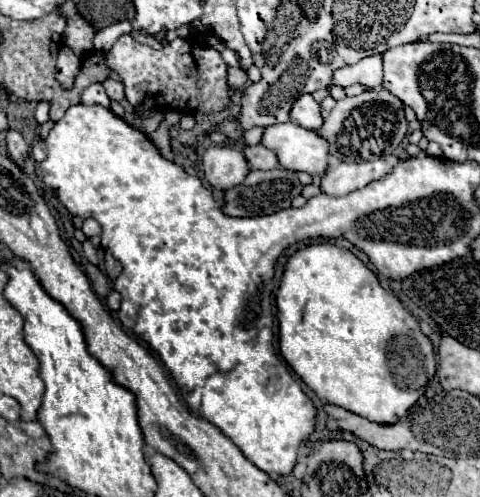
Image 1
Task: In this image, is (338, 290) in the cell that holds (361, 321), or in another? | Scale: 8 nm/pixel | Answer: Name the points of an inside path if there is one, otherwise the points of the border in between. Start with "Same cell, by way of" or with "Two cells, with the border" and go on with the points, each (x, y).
Same cell, by way of (346, 309)

